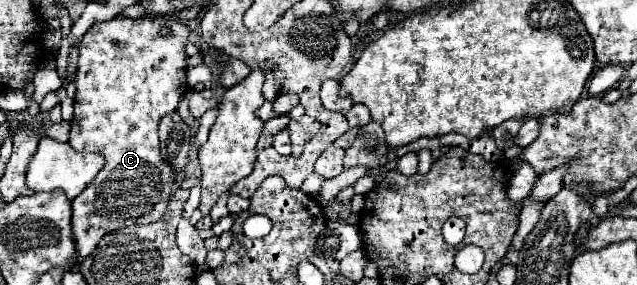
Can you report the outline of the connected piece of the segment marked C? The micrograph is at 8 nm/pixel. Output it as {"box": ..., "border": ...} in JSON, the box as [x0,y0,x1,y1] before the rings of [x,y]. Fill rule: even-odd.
{"box":[71,17,189,261],"border":[[[115,17],[111,21],[97,21],[89,27],[79,45],[79,65],[75,77],[75,113],[71,119],[71,147],[77,151],[101,153],[105,165],[101,173],[89,183],[81,195],[73,199],[73,237],[77,243],[79,261],[83,261],[99,243],[99,239],[115,229],[129,225],[147,225],[157,221],[171,199],[173,167],[161,157],[157,125],[159,119],[173,113],[187,91],[187,63],[185,43],[189,27],[171,17],[159,19],[129,19]],[[161,27],[173,31],[171,37],[159,35]]]}

